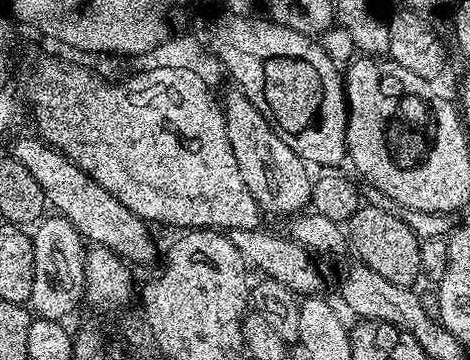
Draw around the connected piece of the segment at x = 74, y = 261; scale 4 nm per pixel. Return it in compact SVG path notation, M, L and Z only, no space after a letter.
M52 215L51 219L43 218L32 231L36 273L32 273L32 293L28 307L39 319L66 321L77 309L78 302L81 304L84 299L84 238L62 215Z

